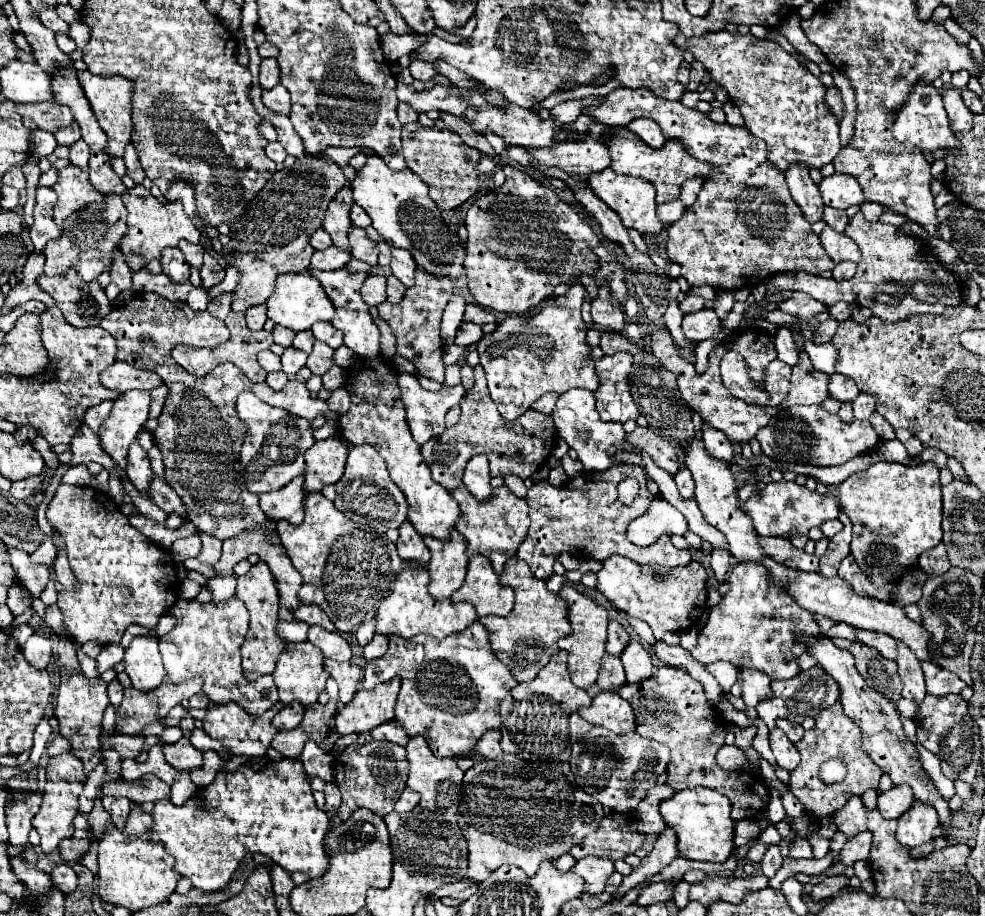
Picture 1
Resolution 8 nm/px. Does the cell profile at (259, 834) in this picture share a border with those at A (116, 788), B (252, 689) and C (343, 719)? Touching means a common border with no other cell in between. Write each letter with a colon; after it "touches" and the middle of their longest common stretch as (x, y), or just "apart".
A: touches (162, 799)
B: apart
C: apart

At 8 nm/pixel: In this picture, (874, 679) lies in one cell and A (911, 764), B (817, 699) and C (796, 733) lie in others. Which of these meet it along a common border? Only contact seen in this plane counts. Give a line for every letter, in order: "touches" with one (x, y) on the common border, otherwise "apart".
A: touches (864, 678)
B: apart
C: apart

